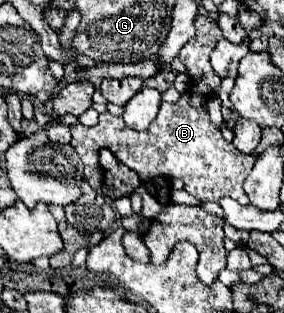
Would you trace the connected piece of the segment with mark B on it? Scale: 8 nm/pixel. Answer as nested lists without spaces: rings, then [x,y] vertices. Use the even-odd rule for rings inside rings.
[[[197,16],[195,20],[197,34],[183,46],[179,52],[179,60],[187,66],[191,88],[181,96],[177,104],[161,104],[161,110],[157,118],[151,122],[151,126],[143,132],[131,130],[125,126],[121,116],[113,116],[109,112],[103,112],[99,116],[99,124],[93,128],[87,128],[83,124],[71,126],[71,146],[77,150],[85,164],[85,180],[97,190],[103,184],[103,168],[99,166],[99,150],[107,148],[115,154],[115,158],[139,174],[141,180],[151,180],[157,176],[167,178],[181,178],[185,182],[185,190],[195,196],[201,202],[209,200],[221,200],[225,196],[237,200],[239,204],[247,204],[247,194],[243,192],[243,182],[249,176],[249,170],[253,168],[255,156],[241,154],[233,144],[225,142],[219,128],[209,120],[207,112],[207,98],[217,92],[223,106],[231,108],[229,94],[233,90],[234,79],[223,78],[219,80],[217,74],[213,74],[213,68],[209,64],[209,56],[215,48],[215,44],[223,38],[219,26],[215,20],[207,16]]]

